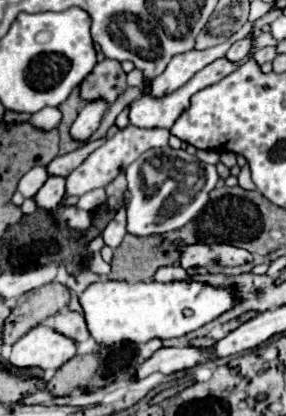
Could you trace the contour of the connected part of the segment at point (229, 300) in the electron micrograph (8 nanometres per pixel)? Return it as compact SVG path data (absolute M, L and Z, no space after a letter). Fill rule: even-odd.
M102 280L90 284L80 296L86 326L90 336L100 346L112 346L116 342L142 344L152 338L178 338L184 336L214 318L230 310L236 304L234 288L214 288L202 282L124 282Z

